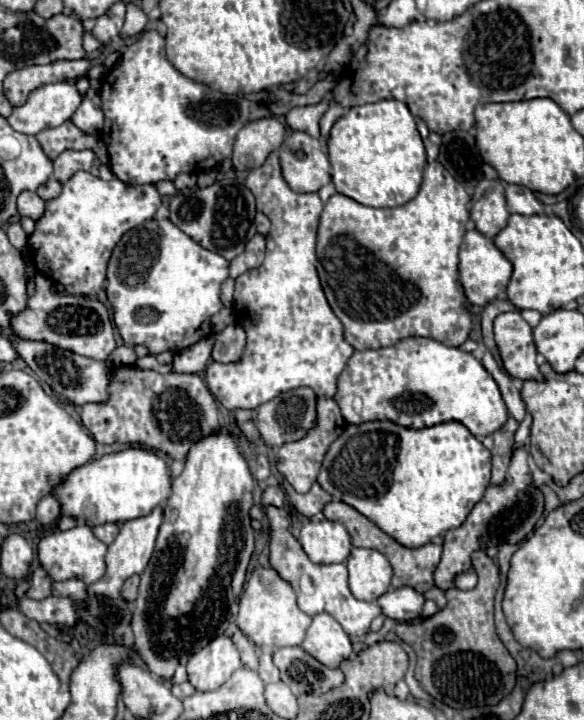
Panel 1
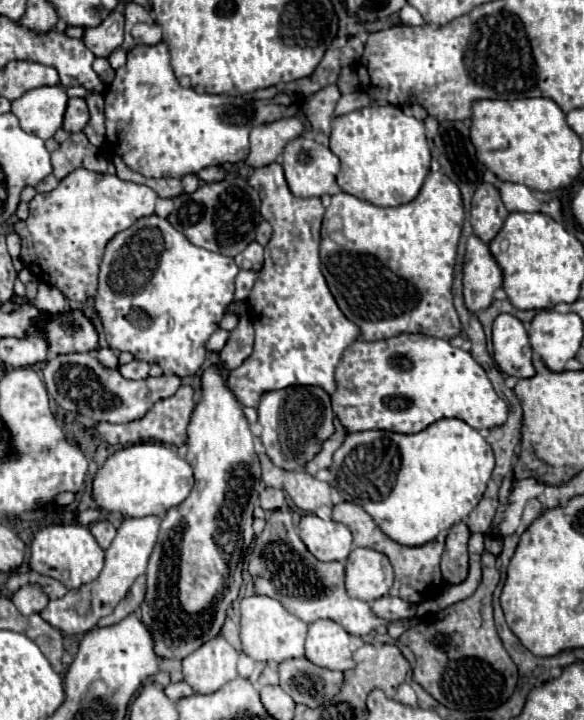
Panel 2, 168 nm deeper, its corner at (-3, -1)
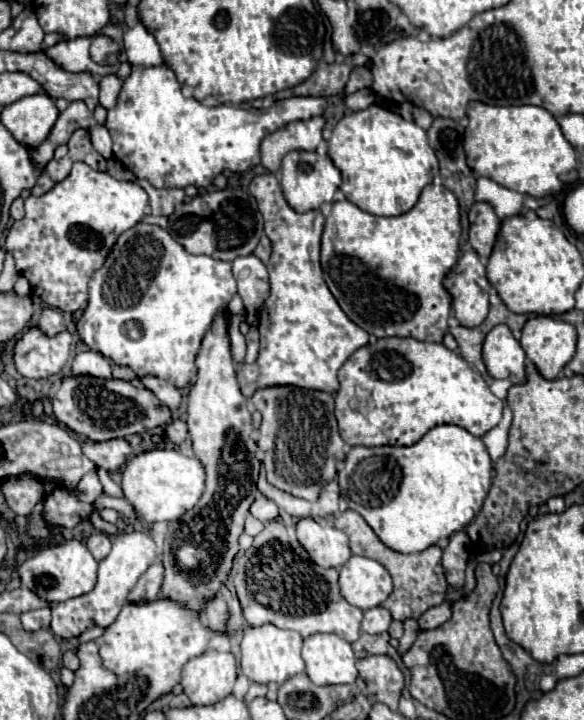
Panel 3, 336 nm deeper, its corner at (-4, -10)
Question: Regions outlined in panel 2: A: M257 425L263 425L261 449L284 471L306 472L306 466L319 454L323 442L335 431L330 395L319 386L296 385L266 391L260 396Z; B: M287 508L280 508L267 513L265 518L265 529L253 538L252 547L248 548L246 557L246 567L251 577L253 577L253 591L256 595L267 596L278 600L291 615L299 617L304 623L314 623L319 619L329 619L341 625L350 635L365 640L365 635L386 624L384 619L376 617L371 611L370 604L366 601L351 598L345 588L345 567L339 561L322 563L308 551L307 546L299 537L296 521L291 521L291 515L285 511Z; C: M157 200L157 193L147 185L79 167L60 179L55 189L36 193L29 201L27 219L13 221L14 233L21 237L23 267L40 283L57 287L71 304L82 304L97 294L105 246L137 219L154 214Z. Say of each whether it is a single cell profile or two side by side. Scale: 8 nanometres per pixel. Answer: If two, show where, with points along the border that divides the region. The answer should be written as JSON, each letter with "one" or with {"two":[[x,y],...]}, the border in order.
{"A":"one","B":"one","C":"one"}

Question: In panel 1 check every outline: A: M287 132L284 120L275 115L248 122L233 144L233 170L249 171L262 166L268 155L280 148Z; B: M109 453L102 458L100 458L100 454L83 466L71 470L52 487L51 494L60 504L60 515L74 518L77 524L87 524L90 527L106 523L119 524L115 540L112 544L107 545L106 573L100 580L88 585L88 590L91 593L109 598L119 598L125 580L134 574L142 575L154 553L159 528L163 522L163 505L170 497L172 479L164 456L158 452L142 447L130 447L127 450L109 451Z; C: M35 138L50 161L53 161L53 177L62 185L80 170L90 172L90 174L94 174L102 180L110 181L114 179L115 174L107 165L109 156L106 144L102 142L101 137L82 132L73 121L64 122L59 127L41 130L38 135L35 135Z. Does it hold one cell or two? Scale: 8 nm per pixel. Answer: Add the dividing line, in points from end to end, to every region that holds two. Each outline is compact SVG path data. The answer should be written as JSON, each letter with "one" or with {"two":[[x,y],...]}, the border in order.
{"A":"one","B":{"two":[[162,505],[158,504],[147,514],[128,519],[119,524]]},"C":{"two":[[53,161],[65,149],[89,149],[106,164]]}}

